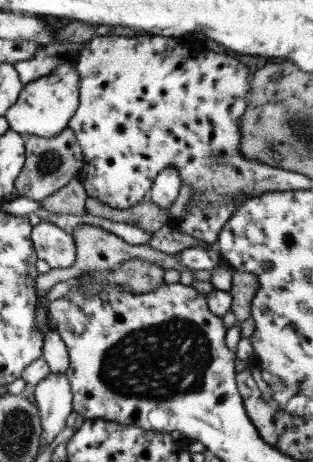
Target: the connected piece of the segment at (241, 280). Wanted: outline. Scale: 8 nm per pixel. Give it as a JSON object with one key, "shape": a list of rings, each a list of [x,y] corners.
{"shape":[[[250,272],[232,273],[232,296],[231,311],[234,312],[237,320],[245,321],[252,316],[252,301],[259,288],[259,279]]]}

